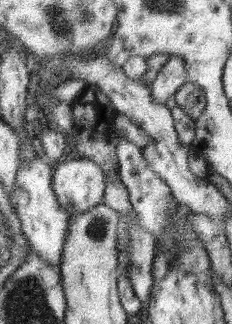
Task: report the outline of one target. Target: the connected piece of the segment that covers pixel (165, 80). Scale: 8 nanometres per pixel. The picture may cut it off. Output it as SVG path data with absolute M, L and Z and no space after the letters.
M172 54L171 61L165 65L165 69L161 69L161 73L152 83L152 94L156 102L167 103L169 97L176 95L183 85L189 81L192 74L185 69L185 61L181 61L181 57Z

